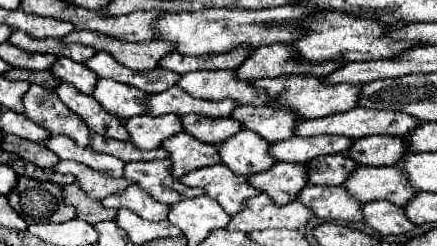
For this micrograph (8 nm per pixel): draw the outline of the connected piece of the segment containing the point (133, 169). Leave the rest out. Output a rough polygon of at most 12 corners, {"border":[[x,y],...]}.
{"border":[[169,160],[129,162],[125,178],[173,204],[201,196],[169,174]]}

